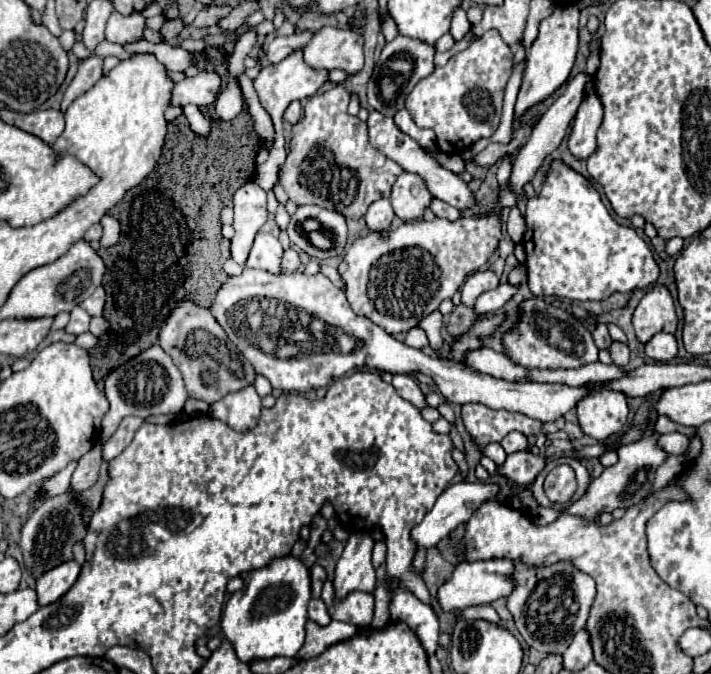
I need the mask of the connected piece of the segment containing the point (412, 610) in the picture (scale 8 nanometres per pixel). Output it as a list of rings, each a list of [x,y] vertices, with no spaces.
[[[396,589],[390,603],[390,615],[394,623],[406,623],[420,639],[428,655],[434,655],[438,647],[438,619],[430,605],[418,601],[412,593]]]

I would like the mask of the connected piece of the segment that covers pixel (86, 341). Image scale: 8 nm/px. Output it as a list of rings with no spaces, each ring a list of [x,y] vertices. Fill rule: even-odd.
[[[86,331],[86,333],[82,333],[82,335],[78,335],[78,337],[76,337],[76,345],[78,345],[78,347],[82,347],[82,349],[86,349],[86,351],[90,351],[92,347],[96,347],[96,345],[98,345],[98,337],[96,337],[96,335],[92,335],[90,331]]]

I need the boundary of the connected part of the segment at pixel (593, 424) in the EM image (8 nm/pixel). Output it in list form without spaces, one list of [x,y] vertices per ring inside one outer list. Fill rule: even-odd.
[[[586,383],[586,397],[576,403],[582,431],[598,441],[616,435],[628,419],[626,395],[614,391],[608,383]]]

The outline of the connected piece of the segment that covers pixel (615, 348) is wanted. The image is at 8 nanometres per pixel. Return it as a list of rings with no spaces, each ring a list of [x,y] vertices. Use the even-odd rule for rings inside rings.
[[[612,341],[612,345],[610,345],[610,355],[612,355],[614,365],[624,367],[624,365],[628,363],[628,345],[626,345],[626,343],[620,343],[620,341]]]

